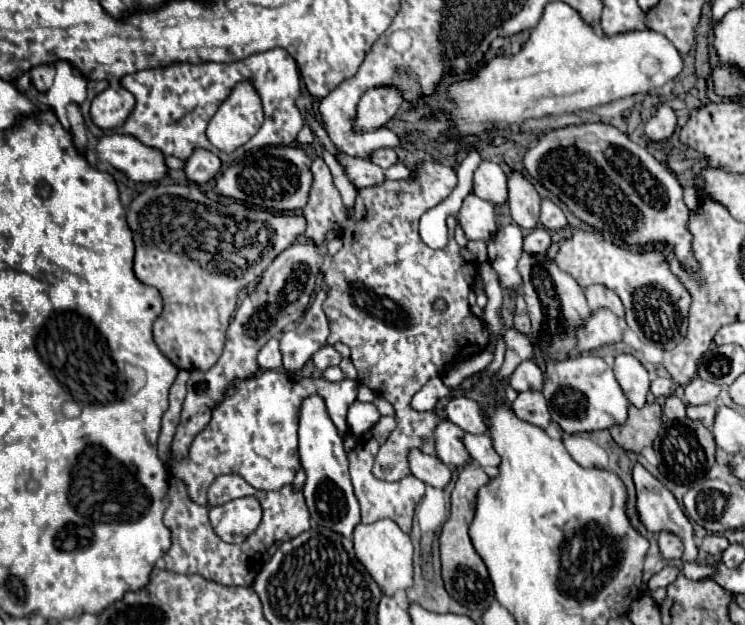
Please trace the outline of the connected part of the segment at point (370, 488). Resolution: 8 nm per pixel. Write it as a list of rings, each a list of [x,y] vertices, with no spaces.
[[[382,416],[366,434],[362,434],[358,438],[358,444],[354,446],[354,450],[348,454],[350,460],[350,478],[352,478],[352,486],[354,486],[354,494],[358,498],[360,510],[362,510],[362,522],[370,524],[376,522],[380,518],[392,518],[406,534],[410,534],[412,528],[412,516],[414,516],[414,506],[416,502],[424,496],[424,488],[426,484],[418,478],[402,478],[396,482],[386,482],[386,480],[378,480],[372,474],[372,464],[374,464],[374,456],[378,452],[378,448],[384,444],[384,440],[390,436],[390,432],[396,428],[396,420],[394,416]]]

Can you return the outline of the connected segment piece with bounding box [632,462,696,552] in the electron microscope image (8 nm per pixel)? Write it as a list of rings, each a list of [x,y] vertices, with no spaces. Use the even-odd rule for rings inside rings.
[[[638,462],[634,464],[632,478],[636,486],[636,512],[646,530],[648,532],[672,530],[674,534],[682,536],[684,552],[696,552],[692,540],[692,526],[684,516],[684,510],[672,496],[672,492],[668,492],[668,488],[664,488],[664,484],[660,484],[660,480]]]

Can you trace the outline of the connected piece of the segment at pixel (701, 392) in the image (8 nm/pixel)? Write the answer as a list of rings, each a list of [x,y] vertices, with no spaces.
[[[698,376],[684,388],[684,402],[698,406],[698,404],[710,404],[718,394],[720,394],[720,386],[700,380]]]

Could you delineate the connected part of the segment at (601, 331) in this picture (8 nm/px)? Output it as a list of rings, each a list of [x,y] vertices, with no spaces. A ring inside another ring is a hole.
[[[608,308],[594,310],[588,316],[588,320],[580,328],[576,328],[576,340],[578,340],[576,346],[578,352],[598,350],[600,346],[622,340],[622,330],[618,326],[616,314],[610,312]]]

